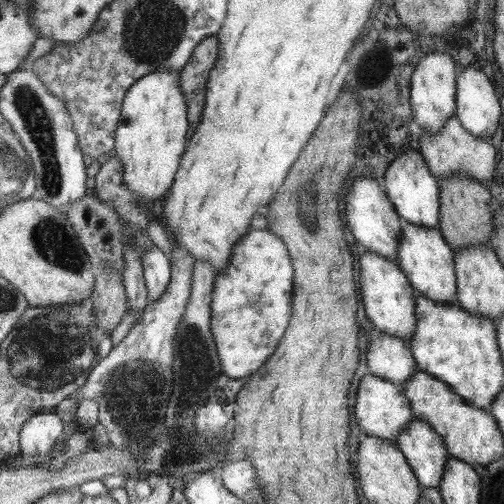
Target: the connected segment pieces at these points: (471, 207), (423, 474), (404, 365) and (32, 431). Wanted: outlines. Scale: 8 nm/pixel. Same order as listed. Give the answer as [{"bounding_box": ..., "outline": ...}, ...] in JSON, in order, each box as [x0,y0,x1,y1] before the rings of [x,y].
[{"bounding_box":[438,175,493,251],"outline":[[[451,175],[443,179],[438,228],[452,251],[459,251],[469,245],[489,244],[489,237],[493,235],[490,200],[491,195],[487,192],[487,188],[471,177]]]},{"bounding_box":[395,421,450,488],"outline":[[[409,421],[398,433],[395,446],[404,454],[421,487],[439,488],[450,455],[427,421]]]},{"bounding_box":[365,333,417,386],"outline":[[[379,333],[369,342],[365,355],[368,374],[384,378],[401,386],[417,372],[409,346],[403,340],[387,333]]]},{"bounding_box":[20,410,65,456],"outline":[[[55,410],[42,413],[25,423],[20,435],[22,456],[51,456],[55,443],[61,443],[65,422]]]}]

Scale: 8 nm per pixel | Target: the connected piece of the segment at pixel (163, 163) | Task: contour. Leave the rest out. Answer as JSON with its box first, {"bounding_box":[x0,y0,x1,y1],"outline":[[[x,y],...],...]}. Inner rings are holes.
{"bounding_box":[116,70,185,204],"outline":[[[157,70],[133,83],[124,100],[117,129],[116,156],[123,160],[125,186],[151,204],[172,186],[173,174],[180,168],[179,158],[185,148],[185,98],[180,90],[179,70]]]}

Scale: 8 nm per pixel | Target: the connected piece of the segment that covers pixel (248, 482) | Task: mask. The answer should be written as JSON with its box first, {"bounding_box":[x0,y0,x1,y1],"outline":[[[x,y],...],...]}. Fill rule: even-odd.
{"bounding_box":[220,460,257,498],"outline":[[[249,460],[225,462],[220,467],[221,484],[237,498],[246,498],[252,488],[257,488],[255,468]]]}

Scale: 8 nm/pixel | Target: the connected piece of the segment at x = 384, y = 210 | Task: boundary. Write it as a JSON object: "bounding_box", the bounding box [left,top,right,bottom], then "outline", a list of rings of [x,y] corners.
{"bounding_box":[345,177,399,263],"outline":[[[356,177],[353,183],[349,185],[349,190],[345,194],[345,224],[349,232],[354,236],[358,244],[361,244],[365,250],[377,253],[393,263],[397,262],[397,239],[399,239],[399,218],[381,192],[379,184],[373,177]]]}

